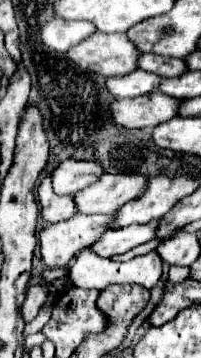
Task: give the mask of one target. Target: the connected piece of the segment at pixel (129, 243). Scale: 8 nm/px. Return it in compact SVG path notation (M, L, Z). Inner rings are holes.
M152 220L150 224L130 224L120 230L108 230L102 234L100 240L96 240L90 246L90 250L102 258L110 258L114 254L124 254L124 252L152 240L156 226L158 226L158 220Z

